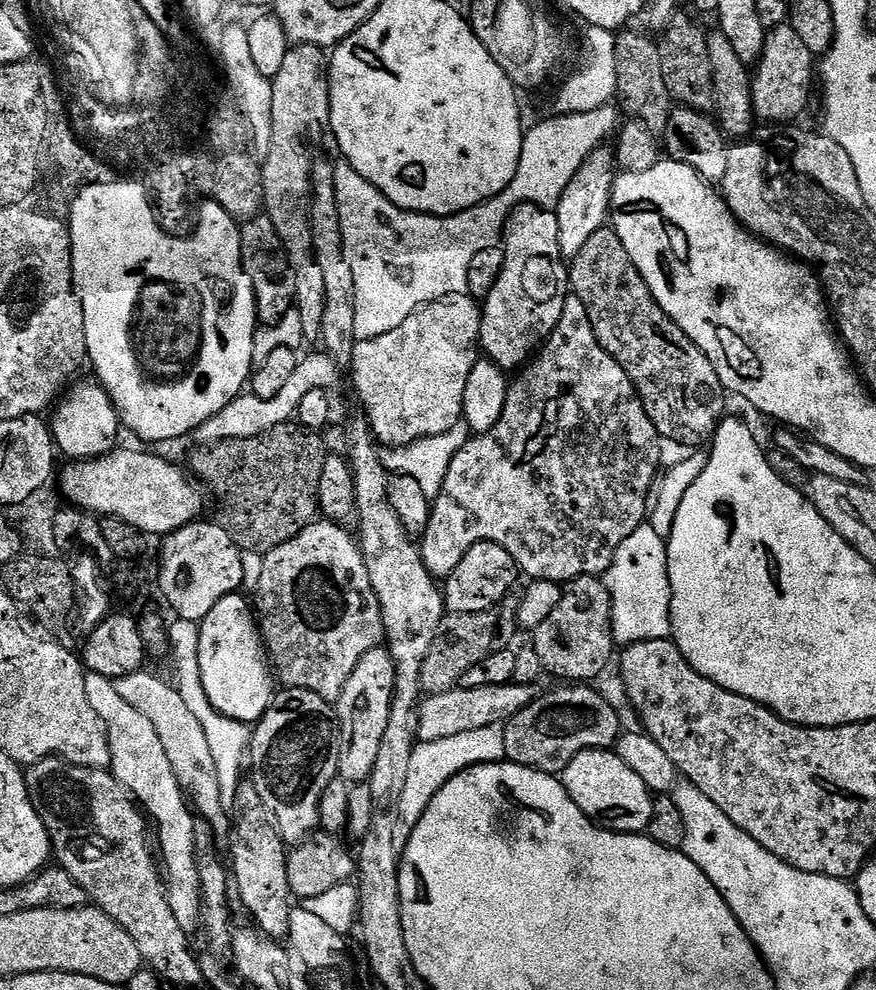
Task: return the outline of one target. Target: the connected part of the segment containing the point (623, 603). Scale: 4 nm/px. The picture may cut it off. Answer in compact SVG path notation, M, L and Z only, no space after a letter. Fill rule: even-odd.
M641 526L618 546L612 564L602 577L612 603L611 632L617 645L627 646L647 640L667 640L672 635L672 591L668 581L668 545L665 537L654 534L651 526Z

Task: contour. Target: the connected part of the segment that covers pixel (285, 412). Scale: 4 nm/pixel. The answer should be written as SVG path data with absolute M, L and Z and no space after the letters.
M308 356L305 360L298 361L296 365L293 363L285 378L285 385L279 388L278 394L265 395L265 400L260 396L248 396L249 394L237 396L222 410L218 410L218 414L202 422L202 426L194 433L195 439L198 438L197 441L200 444L213 444L234 438L250 438L254 434L262 434L279 424L289 423L293 419L296 408L302 402L302 398L306 398L306 394L314 390L325 387L323 385L325 357L320 356Z

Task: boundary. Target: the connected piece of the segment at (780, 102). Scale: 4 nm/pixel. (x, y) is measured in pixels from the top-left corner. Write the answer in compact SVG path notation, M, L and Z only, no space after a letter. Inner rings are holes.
M791 23L767 29L764 49L752 76L752 111L764 122L796 122L808 108L814 84L814 53L798 38Z

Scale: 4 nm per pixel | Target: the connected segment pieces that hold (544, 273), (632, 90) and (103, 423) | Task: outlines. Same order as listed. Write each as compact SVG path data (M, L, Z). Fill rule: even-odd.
M533 203L517 205L505 222L503 248L500 273L488 297L484 302L482 300L479 347L493 364L509 370L529 363L530 357L555 330L564 313L564 300L560 296L562 272L556 269L556 263L561 263L562 257L555 211Z
M620 30L616 35L617 52L617 93L619 99L624 99L623 111L628 111L629 117L645 122L655 133L663 133L674 107L673 97L670 95L666 82L662 78L662 58L660 45L655 39L651 40L644 32L628 32Z
M91 383L92 384L78 384L76 386L71 385L55 405L52 412L54 416L52 420L50 419L50 431L52 433L53 443L55 447L62 454L64 452L68 456L67 459L70 460L92 459L96 456L103 456L105 453L113 451L117 443L115 440L118 430L120 431L120 423L116 410L111 400L108 399L108 396L105 394L104 389L97 383Z

